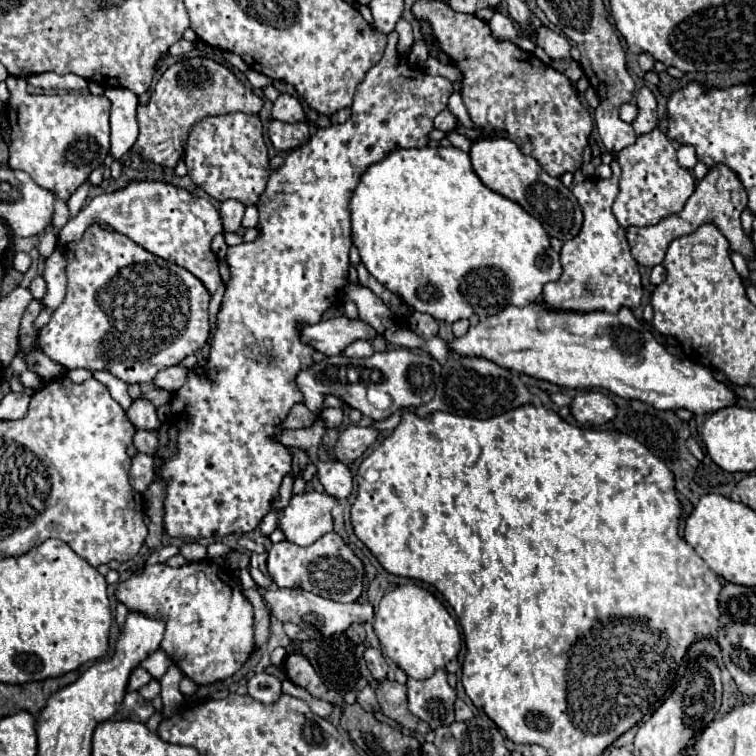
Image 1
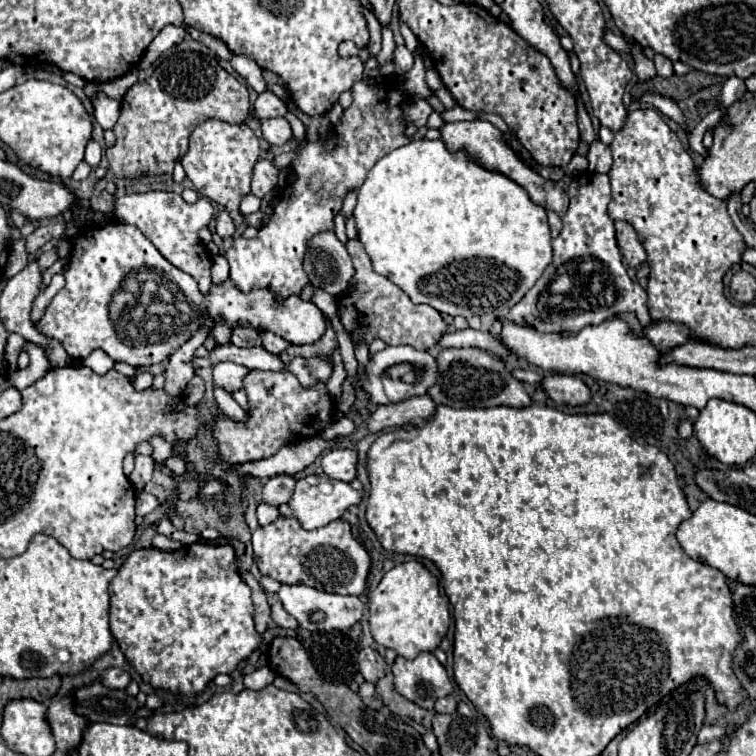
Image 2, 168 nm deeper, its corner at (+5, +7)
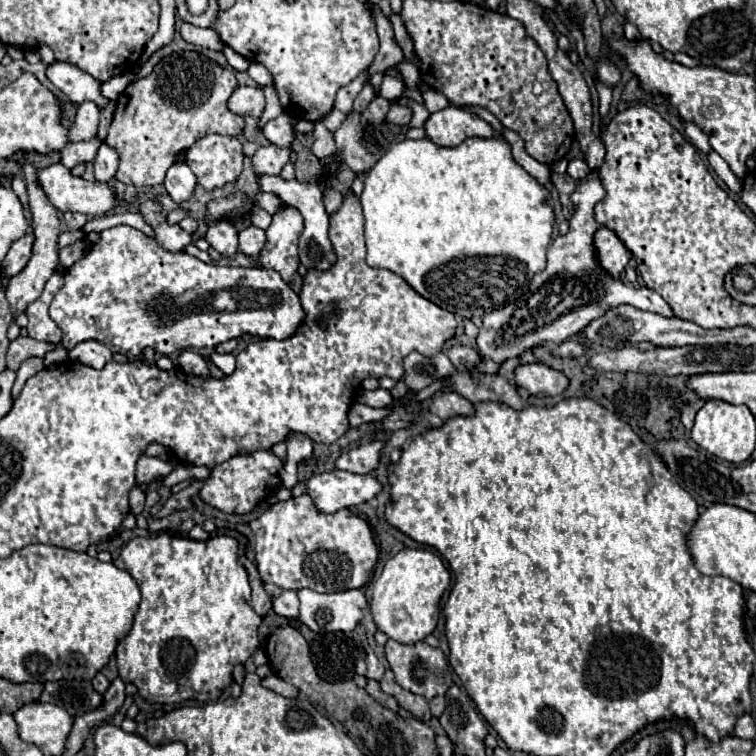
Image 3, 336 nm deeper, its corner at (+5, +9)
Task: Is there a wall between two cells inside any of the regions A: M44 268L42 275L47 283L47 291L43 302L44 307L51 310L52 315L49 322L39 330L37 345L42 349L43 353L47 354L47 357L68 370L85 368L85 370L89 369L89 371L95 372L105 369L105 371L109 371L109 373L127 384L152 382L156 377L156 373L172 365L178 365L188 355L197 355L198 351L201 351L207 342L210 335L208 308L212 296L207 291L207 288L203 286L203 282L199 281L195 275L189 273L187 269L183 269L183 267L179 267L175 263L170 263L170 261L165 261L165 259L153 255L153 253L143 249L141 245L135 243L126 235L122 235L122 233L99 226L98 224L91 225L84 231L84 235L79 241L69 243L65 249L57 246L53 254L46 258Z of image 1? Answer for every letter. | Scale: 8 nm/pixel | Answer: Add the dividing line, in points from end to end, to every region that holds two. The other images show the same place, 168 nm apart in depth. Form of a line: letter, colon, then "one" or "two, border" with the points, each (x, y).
A: two, border (65, 249), (63, 252), (66, 258), (66, 293), (62, 301), (52, 312)

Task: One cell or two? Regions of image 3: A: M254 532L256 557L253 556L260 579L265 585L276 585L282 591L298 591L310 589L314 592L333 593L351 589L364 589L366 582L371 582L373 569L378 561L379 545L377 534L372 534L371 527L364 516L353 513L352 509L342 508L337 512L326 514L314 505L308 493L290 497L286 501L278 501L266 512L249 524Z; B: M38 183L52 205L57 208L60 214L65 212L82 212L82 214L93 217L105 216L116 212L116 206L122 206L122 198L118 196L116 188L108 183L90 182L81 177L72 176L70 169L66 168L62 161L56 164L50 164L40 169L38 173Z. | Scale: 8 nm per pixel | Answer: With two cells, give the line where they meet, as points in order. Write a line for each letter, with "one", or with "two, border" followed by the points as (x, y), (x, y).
A: one
B: one

